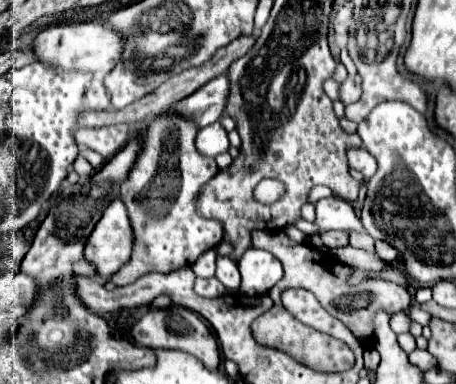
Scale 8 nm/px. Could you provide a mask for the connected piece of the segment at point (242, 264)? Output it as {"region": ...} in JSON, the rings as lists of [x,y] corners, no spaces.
{"region":[[[256,247],[246,249],[238,261],[238,269],[242,275],[240,293],[248,297],[258,297],[270,291],[282,279],[280,261],[272,253]]]}

